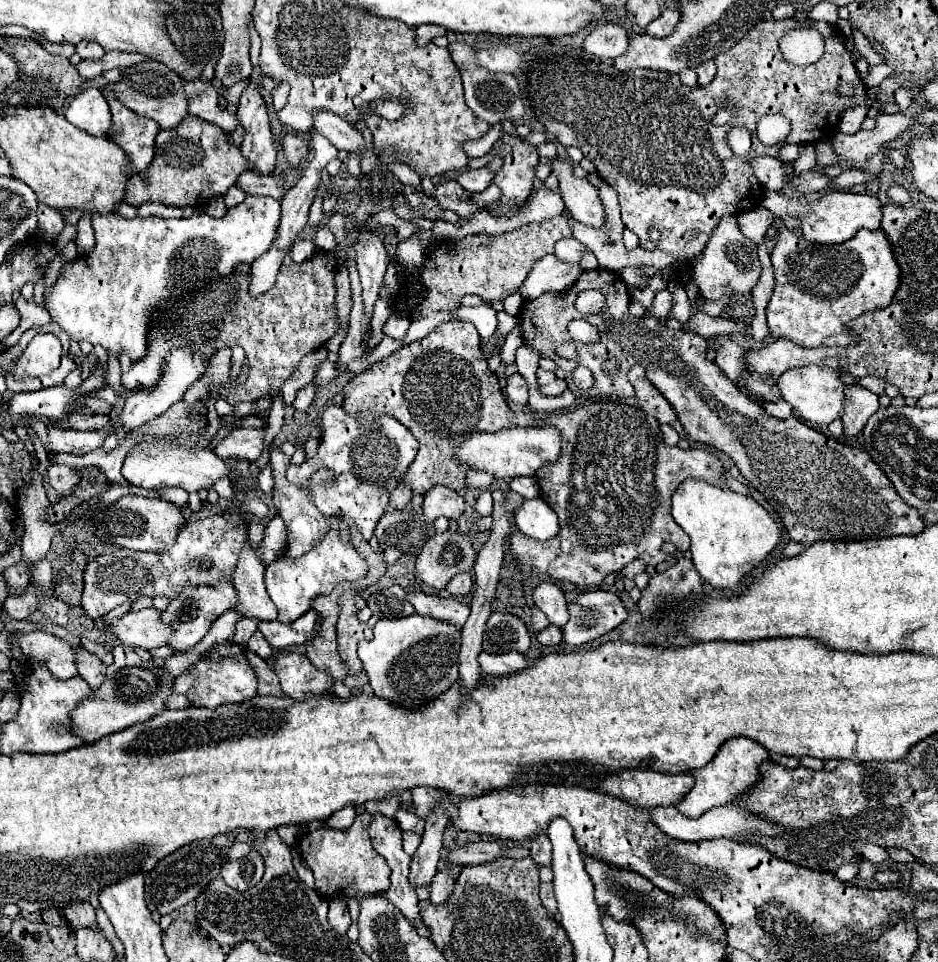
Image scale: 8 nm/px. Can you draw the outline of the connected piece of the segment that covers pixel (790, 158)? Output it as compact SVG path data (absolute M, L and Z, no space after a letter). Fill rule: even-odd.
M782 145L780 149L780 159L784 163L794 163L798 159L798 153L800 153L800 147L798 145Z

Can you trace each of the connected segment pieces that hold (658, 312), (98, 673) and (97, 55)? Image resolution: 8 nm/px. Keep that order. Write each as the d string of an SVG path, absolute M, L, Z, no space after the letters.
M662 289L658 291L658 295L654 297L654 303L652 303L652 309L646 313L646 315L656 315L656 317L666 317L670 313L670 305L672 305L672 291L668 289Z
M82 649L78 651L78 673L92 689L96 689L106 679L106 665L96 655Z
M82 41L82 43L76 45L76 53L78 53L82 59L102 59L104 49L102 49L98 43Z

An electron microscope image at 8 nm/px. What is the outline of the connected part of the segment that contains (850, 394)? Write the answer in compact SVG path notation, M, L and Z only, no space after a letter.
M850 385L846 389L844 397L844 433L846 437L858 437L864 431L864 425L868 419L880 409L878 395L872 391L860 387L860 385Z

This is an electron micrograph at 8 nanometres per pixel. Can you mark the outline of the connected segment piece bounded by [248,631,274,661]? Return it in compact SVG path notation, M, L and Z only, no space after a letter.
M256 631L254 635L252 635L252 639L248 641L248 647L256 653L256 655L260 655L262 659L270 659L272 655L274 655L274 651L272 651L272 647L268 645L268 641L264 639L264 635L260 633L260 631Z

